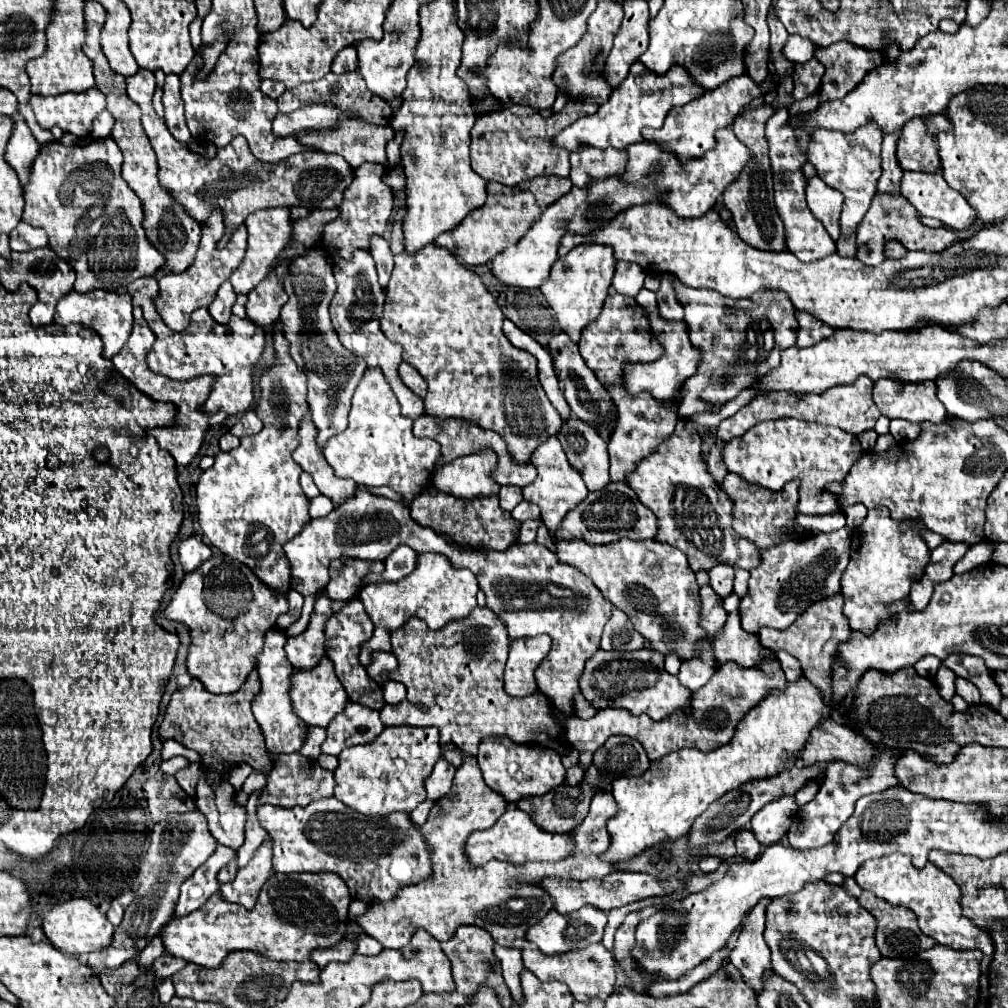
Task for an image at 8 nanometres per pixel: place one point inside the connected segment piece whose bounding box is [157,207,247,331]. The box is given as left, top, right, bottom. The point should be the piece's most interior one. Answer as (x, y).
(181, 294)

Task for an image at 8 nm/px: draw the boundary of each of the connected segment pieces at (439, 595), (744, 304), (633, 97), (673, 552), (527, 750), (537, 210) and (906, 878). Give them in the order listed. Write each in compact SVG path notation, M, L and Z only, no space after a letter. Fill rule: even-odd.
M419 553L417 565L407 579L395 583L371 583L367 585L359 597L365 605L367 615L375 623L375 633L363 647L363 655L371 655L371 651L389 651L389 635L391 631L403 627L411 617L423 619L431 629L439 629L455 619L465 619L475 607L475 595L479 591L477 577L467 569L455 569L445 555L439 553Z
M675 281L675 293L685 307L685 323L689 327L691 343L703 351L697 373L687 379L681 389L679 419L691 419L695 413L705 411L715 413L721 405L735 399L745 387L751 387L771 371L767 357L775 357L775 367L779 367L781 351L795 345L797 319L787 293L759 291L759 295L753 295L751 299L727 299L711 289L693 289L679 281ZM725 305L737 307L739 311L725 319Z
M637 61L631 65L631 71L623 79L623 83L615 87L615 91L611 93L611 99L603 103L603 107L599 107L597 113L585 115L577 119L573 125L569 125L567 129L563 129L561 133L557 133L555 145L575 151L577 145L581 143L597 149L607 149L607 147L625 149L631 143L643 143L645 139L641 131L645 127L653 127L653 129L663 127L663 119L671 107L681 107L683 103L689 103L701 95L705 95L703 85L695 83L695 77L687 71L687 67L673 65L667 73L659 75L649 71Z
M573 539L557 541L555 555L563 563L571 563L583 571L615 607L627 611L651 649L663 651L663 655L675 651L683 661L695 655L695 639L703 635L697 625L699 585L687 557L679 549L655 539L619 539L609 545L589 545L581 539Z
M501 735L487 737L481 741L477 761L483 771L485 783L493 791L501 793L509 803L515 803L527 795L545 795L547 791L551 791L557 785L563 785L565 781L565 767L561 763L561 755L555 755L555 751L551 749L521 745Z
M557 175L535 177L529 181L521 181L515 187L507 187L501 183L487 183L487 203L479 207L479 211L467 215L467 219L463 219L463 227L447 231L447 235L439 235L435 243L447 247L465 265L483 265L491 261L505 247L517 243L529 231L529 227L541 217L545 207L563 197L569 191L569 187L571 179Z
M891 853L891 855L863 863L863 867L855 875L855 881L863 889L875 893L877 897L881 897L893 905L909 907L917 915L921 931L925 935L933 937L939 945L947 945L947 947L955 947L955 949L979 949L982 951L984 958L981 961L980 969L983 973L988 973L993 957L991 937L983 929L979 929L971 919L967 919L963 915L963 909L959 903L961 891L949 875L939 871L939 867L935 867L933 863L927 863L923 869L915 869L907 855Z

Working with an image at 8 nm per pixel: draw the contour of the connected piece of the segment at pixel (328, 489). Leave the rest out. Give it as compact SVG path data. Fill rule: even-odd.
M303 419L299 425L299 445L293 451L293 459L301 465L303 471L307 471L319 491L335 501L335 505L341 505L347 497L351 497L357 491L357 483L351 483L349 479L341 479L335 475L333 467L325 461L323 453L319 451L315 443L315 425L311 419Z

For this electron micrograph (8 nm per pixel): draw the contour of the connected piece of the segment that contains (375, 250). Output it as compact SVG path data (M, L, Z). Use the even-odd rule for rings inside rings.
M373 235L371 237L371 247L369 247L375 263L377 263L377 273L379 273L379 283L385 287L389 283L391 271L393 271L393 255L389 251L389 243L385 237Z

